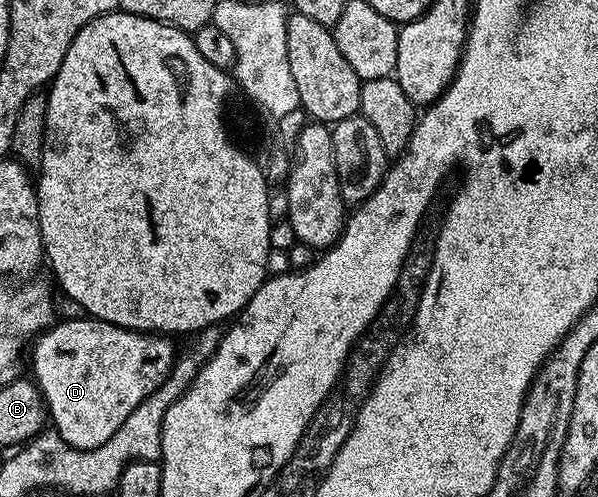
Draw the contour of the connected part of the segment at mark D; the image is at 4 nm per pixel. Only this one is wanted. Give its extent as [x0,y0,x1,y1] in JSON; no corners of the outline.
[31,317,175,451]

